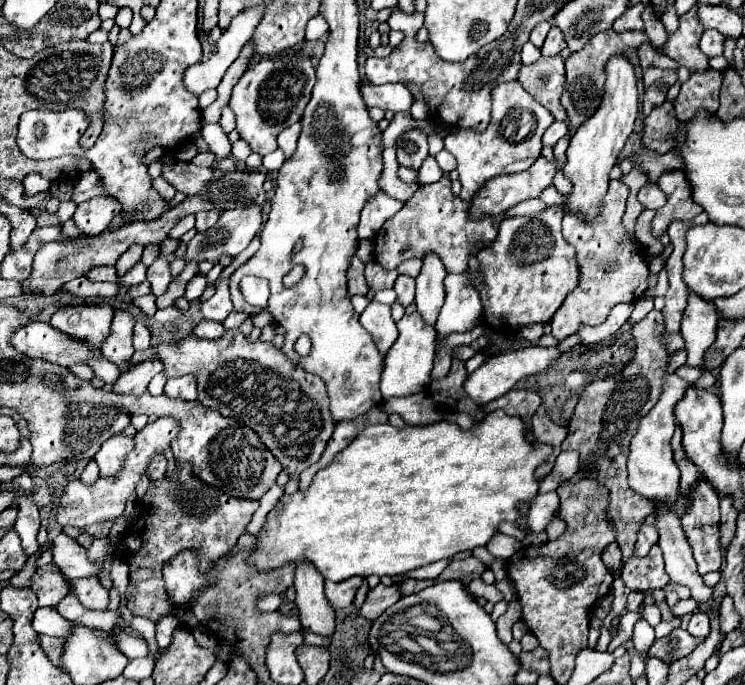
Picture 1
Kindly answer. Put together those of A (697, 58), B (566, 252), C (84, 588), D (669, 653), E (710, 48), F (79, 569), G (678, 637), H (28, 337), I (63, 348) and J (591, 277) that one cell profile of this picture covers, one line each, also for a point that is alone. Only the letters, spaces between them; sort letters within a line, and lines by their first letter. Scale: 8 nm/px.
A
B
C
D G
E
F
H I
J

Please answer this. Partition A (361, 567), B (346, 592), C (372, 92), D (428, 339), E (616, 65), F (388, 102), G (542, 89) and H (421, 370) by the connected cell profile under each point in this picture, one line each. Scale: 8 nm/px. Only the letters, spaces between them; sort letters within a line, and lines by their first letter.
A
B
C F
D H
E
G

